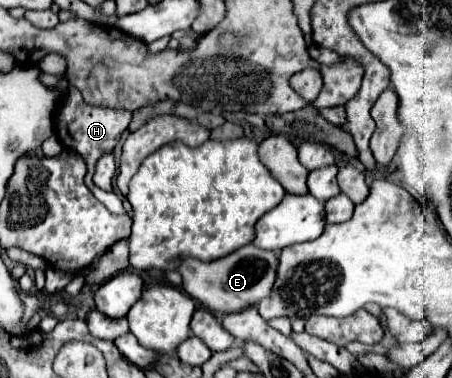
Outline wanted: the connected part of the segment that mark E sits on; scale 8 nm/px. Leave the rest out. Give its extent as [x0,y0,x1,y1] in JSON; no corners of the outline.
[179,243,279,313]

